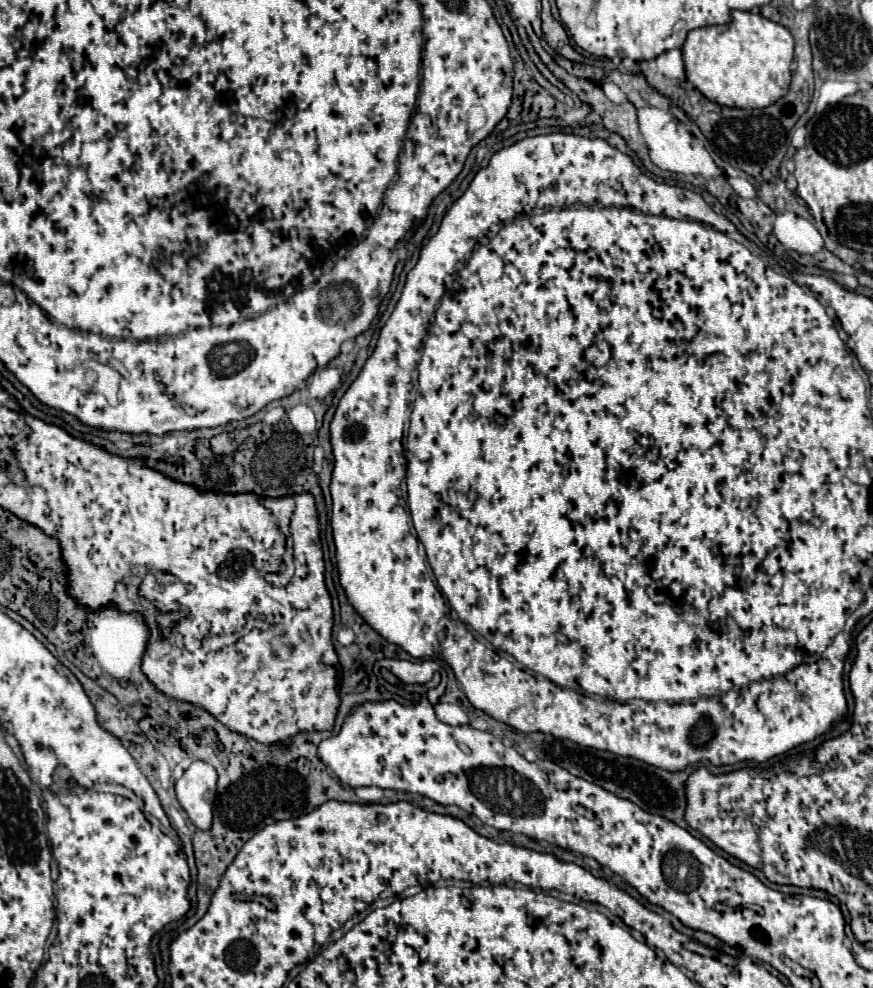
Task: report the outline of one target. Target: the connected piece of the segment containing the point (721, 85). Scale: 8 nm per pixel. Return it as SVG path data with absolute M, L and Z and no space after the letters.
M732 11L732 19L724 25L698 27L688 33L682 47L682 57L686 65L686 77L694 87L710 101L724 107L738 109L762 109L776 103L788 93L790 87L790 65L794 57L794 37L790 31L760 13L750 11Z

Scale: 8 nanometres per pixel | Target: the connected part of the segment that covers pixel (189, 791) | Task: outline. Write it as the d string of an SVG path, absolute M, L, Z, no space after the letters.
M192 761L192 765L174 785L176 799L188 813L190 821L200 829L208 829L212 825L212 801L216 795L216 781L218 773L210 763Z

